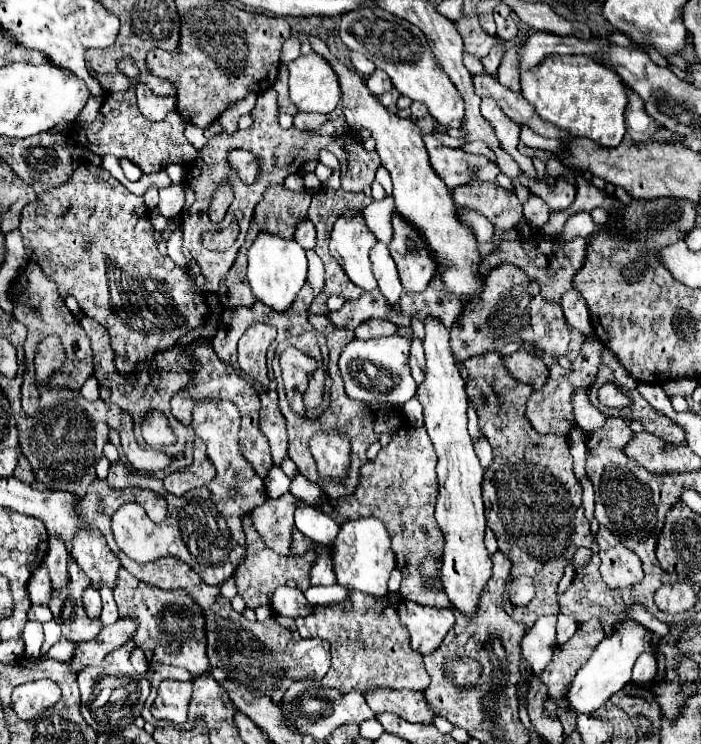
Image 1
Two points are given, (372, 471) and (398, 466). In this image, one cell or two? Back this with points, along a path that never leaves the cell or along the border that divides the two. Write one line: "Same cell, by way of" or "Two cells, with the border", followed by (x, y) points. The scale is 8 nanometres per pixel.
Same cell, by way of (385, 471)

